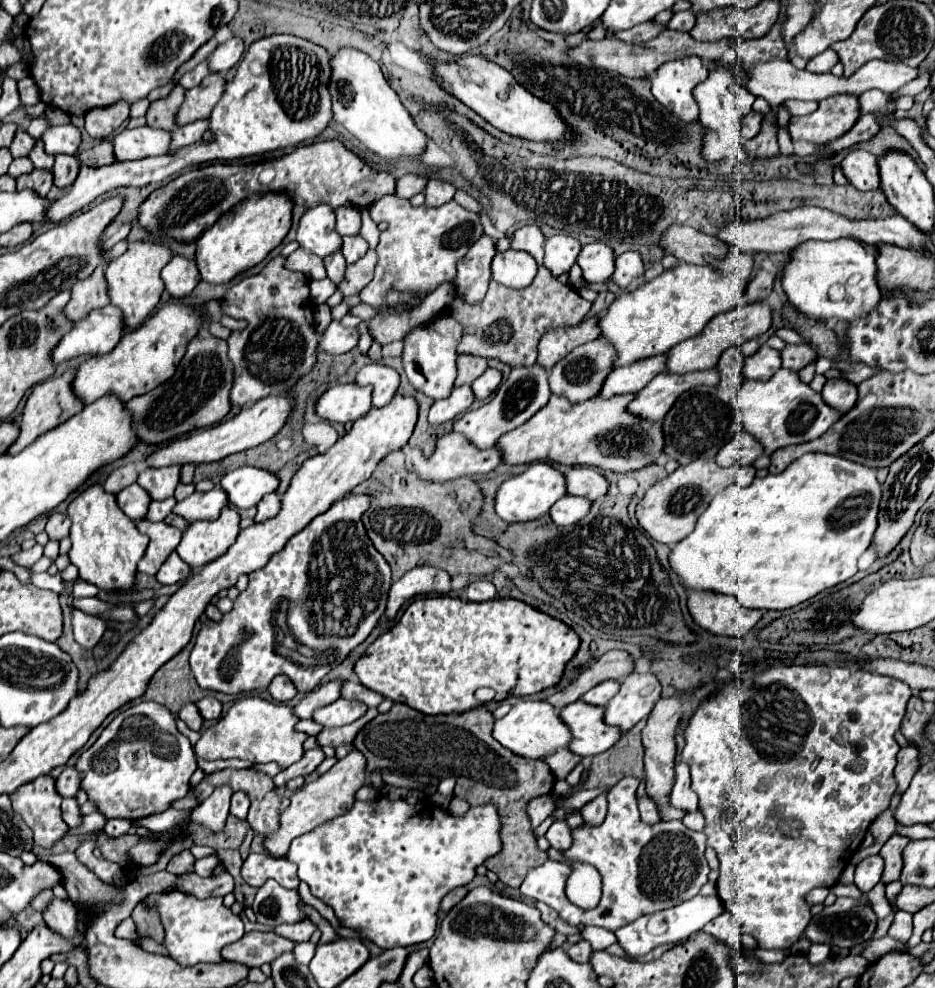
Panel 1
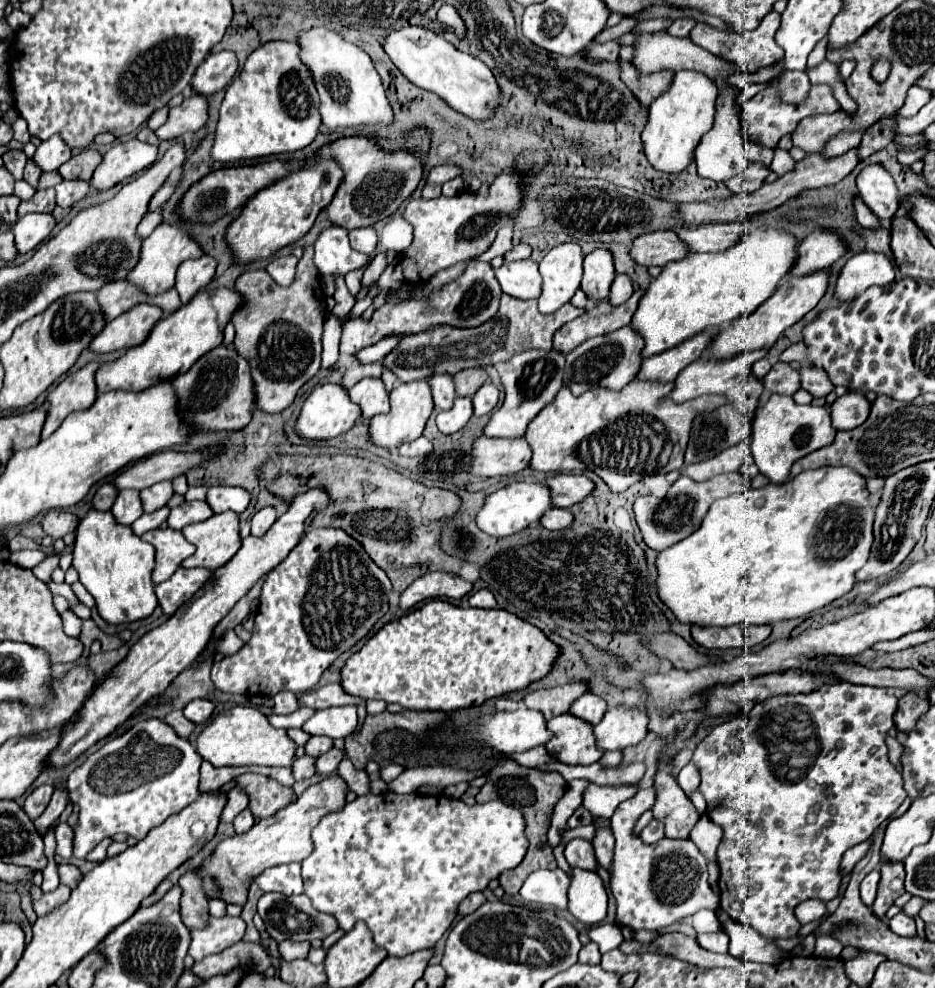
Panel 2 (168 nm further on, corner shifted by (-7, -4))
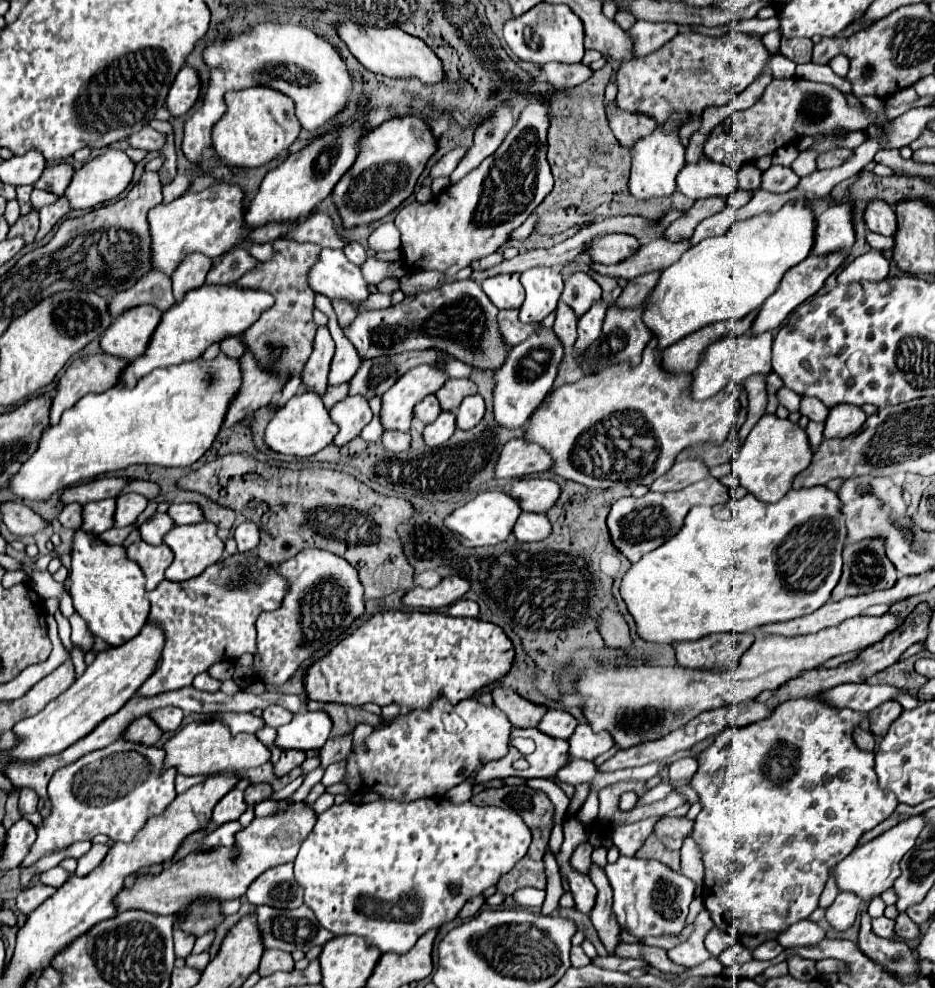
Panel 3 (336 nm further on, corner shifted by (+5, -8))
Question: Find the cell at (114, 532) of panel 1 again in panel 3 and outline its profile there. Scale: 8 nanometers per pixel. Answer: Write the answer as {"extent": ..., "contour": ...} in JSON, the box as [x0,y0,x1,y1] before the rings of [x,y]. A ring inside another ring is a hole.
{"extent":[69,529,149,647],"contour":[[[77,529],[73,535],[69,579],[75,611],[85,619],[95,637],[117,647],[135,637],[147,623],[149,601],[145,599],[145,575],[139,565],[127,557],[123,545],[107,545],[99,541],[99,535]]]}

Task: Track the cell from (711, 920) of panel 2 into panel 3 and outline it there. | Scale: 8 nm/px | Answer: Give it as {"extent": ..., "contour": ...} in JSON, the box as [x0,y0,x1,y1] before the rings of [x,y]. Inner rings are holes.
{"extent":[705,927,733,957],"contour":[[[713,927],[713,929],[707,933],[707,937],[705,937],[705,947],[709,949],[709,953],[711,953],[713,957],[719,957],[719,955],[731,945],[731,941],[733,941],[733,939],[731,939],[729,933]]]}

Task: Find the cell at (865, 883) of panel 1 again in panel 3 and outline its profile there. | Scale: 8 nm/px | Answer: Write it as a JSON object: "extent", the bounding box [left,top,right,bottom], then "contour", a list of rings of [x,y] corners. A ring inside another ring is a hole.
{"extent":[825,893,863,931],"contour":[[[839,893],[837,899],[833,901],[833,905],[825,913],[827,923],[837,931],[847,929],[857,919],[861,903],[863,901],[859,901],[859,897],[851,897],[851,893]]]}

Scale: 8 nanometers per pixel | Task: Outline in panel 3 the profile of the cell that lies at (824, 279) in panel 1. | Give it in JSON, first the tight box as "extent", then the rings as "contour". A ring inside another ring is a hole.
{"extent":[839,251,889,285],"contour":[[[869,251],[865,255],[855,257],[839,275],[839,285],[859,283],[859,281],[881,281],[889,273],[889,261],[879,251]]]}

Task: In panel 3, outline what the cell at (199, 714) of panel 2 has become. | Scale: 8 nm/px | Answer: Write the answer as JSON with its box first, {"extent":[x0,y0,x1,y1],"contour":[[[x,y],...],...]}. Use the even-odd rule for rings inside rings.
{"extent":[149,707,185,731],"contour":[[[167,707],[167,709],[157,709],[157,711],[153,711],[149,717],[151,717],[163,731],[177,731],[177,729],[181,727],[181,723],[183,723],[185,713],[183,713],[181,709],[171,709],[171,707]]]}

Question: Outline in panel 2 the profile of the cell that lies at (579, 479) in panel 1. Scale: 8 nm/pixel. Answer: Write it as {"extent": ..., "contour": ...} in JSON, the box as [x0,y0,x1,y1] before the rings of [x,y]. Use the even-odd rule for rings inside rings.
{"extent":[545,475,591,509],"contour":[[[555,475],[545,481],[551,491],[551,503],[555,507],[567,509],[575,505],[575,501],[583,501],[587,493],[591,493],[591,481],[585,475]]]}

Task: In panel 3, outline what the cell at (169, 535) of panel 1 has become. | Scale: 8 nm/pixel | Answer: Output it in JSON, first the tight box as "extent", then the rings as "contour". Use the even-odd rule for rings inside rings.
{"extent":[127,541,173,591],"contour":[[[137,541],[137,543],[131,543],[127,547],[127,555],[129,559],[137,561],[139,567],[143,569],[145,577],[147,577],[147,591],[155,589],[157,583],[163,579],[163,573],[165,569],[171,565],[173,561],[173,553],[169,549],[169,545],[161,543],[161,545],[147,545],[145,541]]]}

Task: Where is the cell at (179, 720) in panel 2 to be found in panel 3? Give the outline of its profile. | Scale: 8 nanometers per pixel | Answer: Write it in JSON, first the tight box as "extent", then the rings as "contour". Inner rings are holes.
{"extent":[123,717,163,745],"contour":[[[139,717],[135,719],[127,731],[123,733],[125,739],[131,739],[131,741],[141,741],[145,745],[155,745],[159,739],[161,739],[163,731],[159,729],[159,725],[155,725],[149,717]]]}

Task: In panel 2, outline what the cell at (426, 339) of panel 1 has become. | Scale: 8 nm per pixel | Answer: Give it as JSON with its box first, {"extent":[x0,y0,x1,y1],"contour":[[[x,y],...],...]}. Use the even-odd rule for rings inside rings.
{"extent":[429,375,455,411],"contour":[[[435,375],[429,379],[429,385],[433,389],[433,401],[437,411],[447,411],[453,407],[455,401],[455,385],[451,375]]]}

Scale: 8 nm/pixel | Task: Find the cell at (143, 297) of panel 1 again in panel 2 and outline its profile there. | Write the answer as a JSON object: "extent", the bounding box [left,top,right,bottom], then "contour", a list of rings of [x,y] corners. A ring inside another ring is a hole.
{"extent":[129,221,203,295],"contour":[[[163,221],[145,241],[143,241],[143,249],[141,249],[141,259],[135,265],[135,269],[129,273],[129,281],[137,287],[141,287],[145,293],[157,295],[163,293],[167,289],[171,289],[175,285],[175,273],[179,269],[179,265],[187,259],[199,259],[203,257],[203,249],[201,245],[181,227],[171,225],[167,221]]]}

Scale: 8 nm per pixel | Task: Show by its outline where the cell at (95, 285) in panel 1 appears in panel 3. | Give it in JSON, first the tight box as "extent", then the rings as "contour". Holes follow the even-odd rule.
{"extent":[109,271,175,317],"contour":[[[151,271],[143,275],[131,289],[123,293],[115,293],[109,299],[109,313],[111,317],[121,315],[123,311],[137,307],[137,305],[155,305],[161,311],[167,311],[175,303],[171,293],[171,279],[159,271]]]}

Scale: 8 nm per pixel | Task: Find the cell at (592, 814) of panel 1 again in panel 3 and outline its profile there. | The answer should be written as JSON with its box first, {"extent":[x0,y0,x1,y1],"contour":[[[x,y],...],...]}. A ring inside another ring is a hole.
{"extent":[589,863,619,955],"contour":[[[597,863],[591,865],[589,879],[597,887],[597,899],[595,899],[595,909],[591,911],[591,921],[597,929],[603,945],[607,947],[609,955],[613,955],[613,949],[619,943],[619,925],[611,911],[611,895],[613,895],[611,885],[609,885],[603,869]]]}

